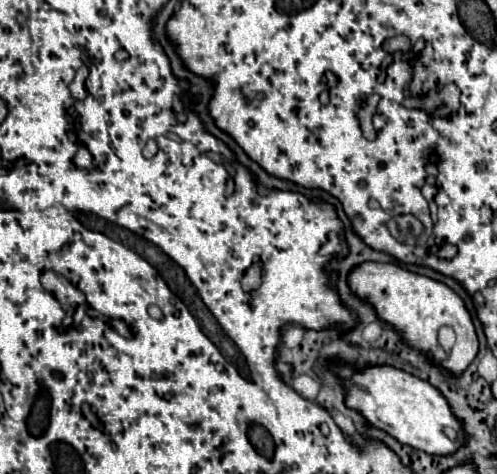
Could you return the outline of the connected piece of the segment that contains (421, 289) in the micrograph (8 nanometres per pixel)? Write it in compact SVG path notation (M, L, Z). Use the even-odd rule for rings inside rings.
M365 262L349 274L351 290L363 300L371 302L385 322L395 326L397 334L413 348L425 352L433 358L435 364L445 368L451 374L461 374L479 352L479 340L475 334L473 318L459 294L455 294L447 284L437 282L429 276L421 276L409 272L397 264L381 264L381 262ZM451 326L457 334L453 348L447 352L437 340L439 328Z

